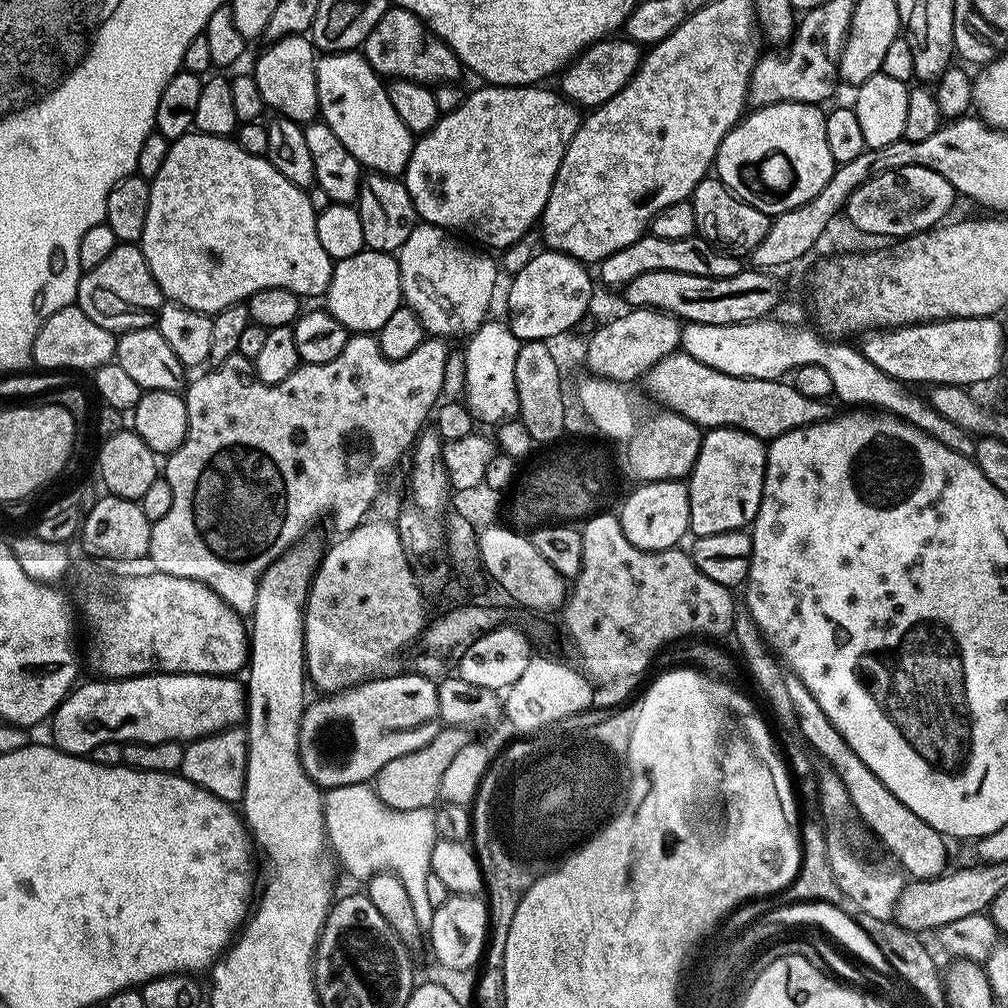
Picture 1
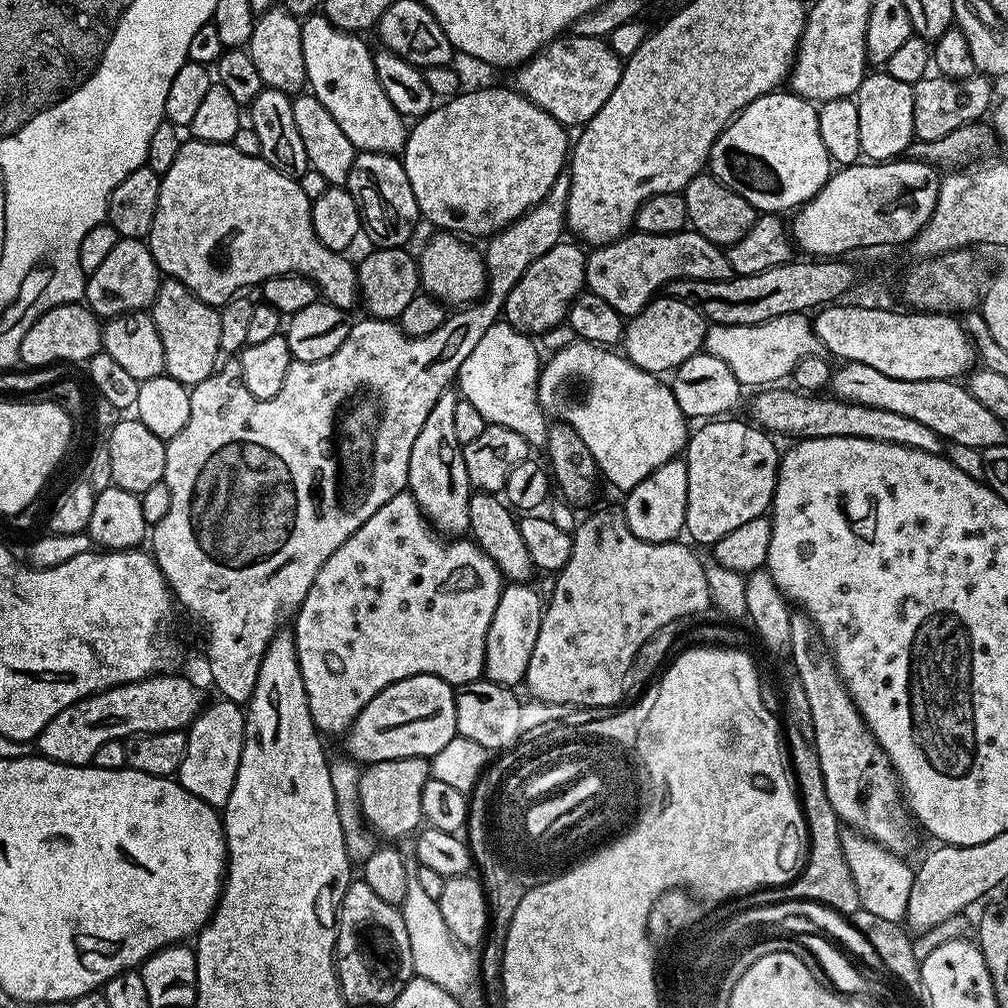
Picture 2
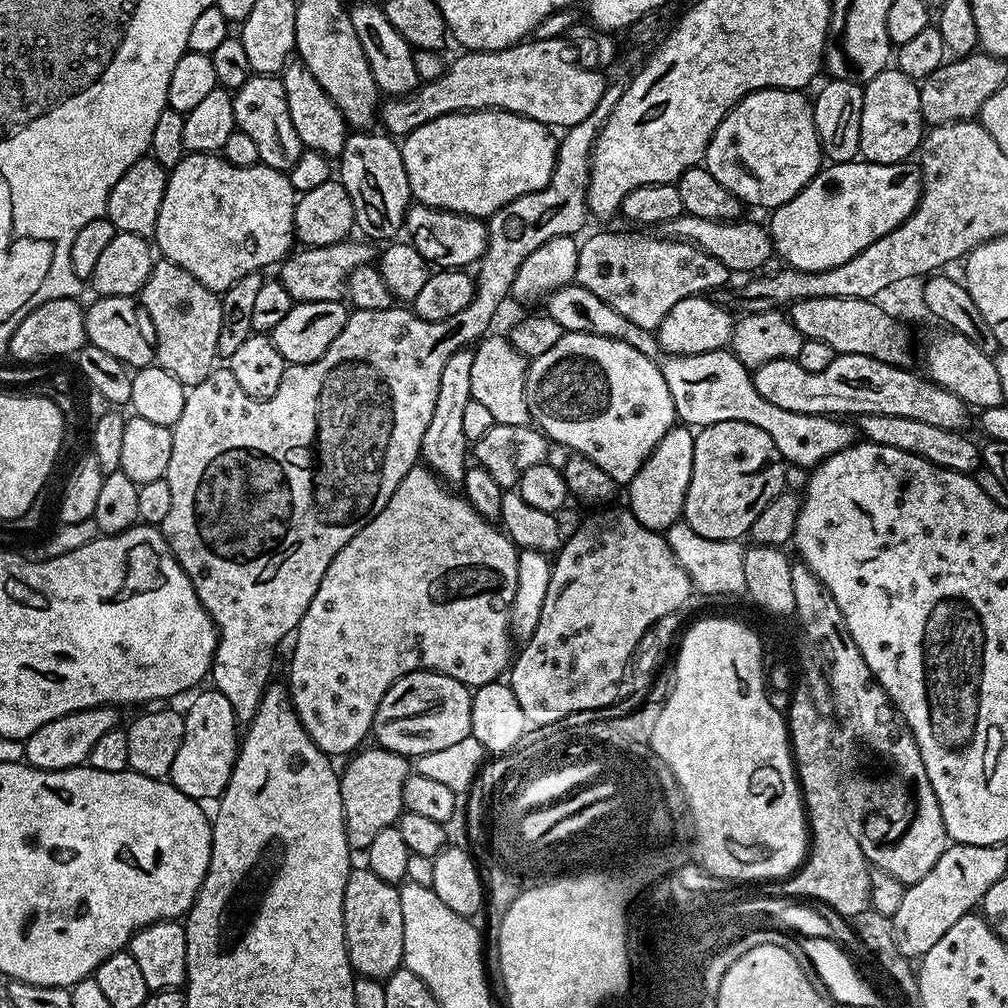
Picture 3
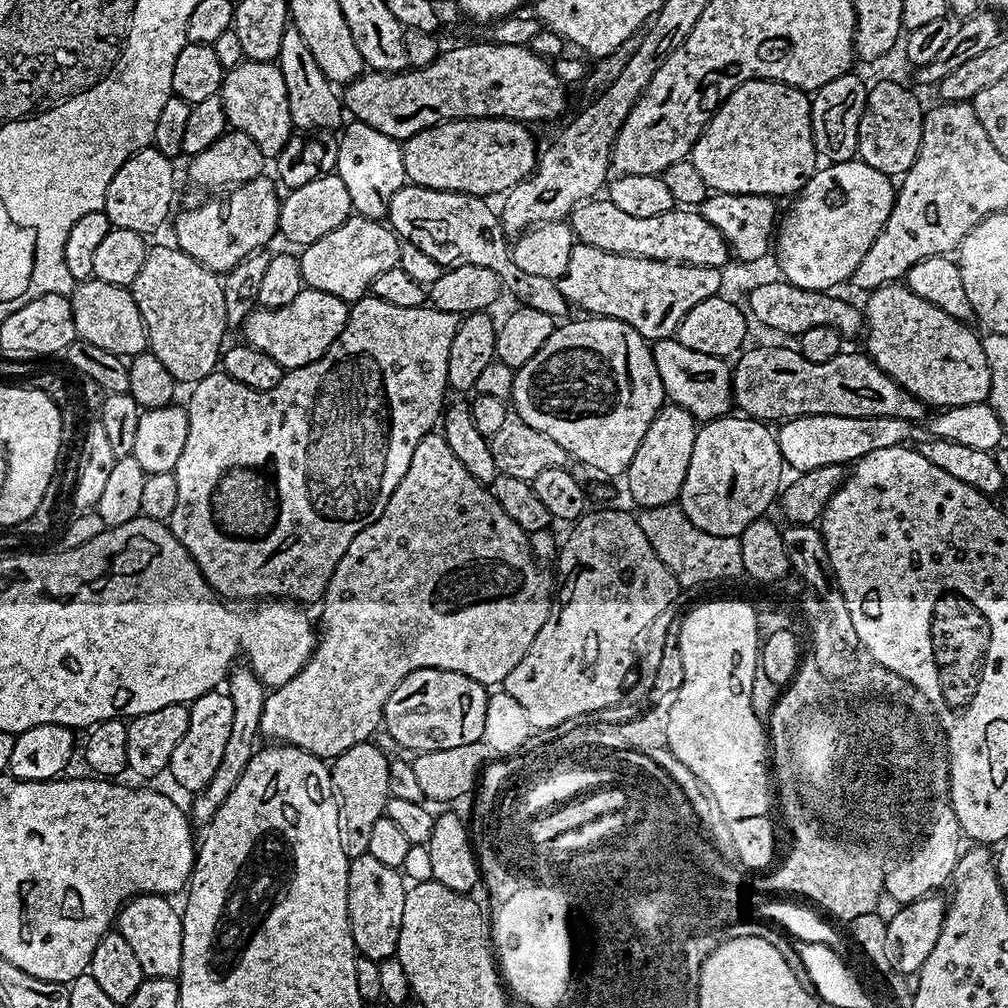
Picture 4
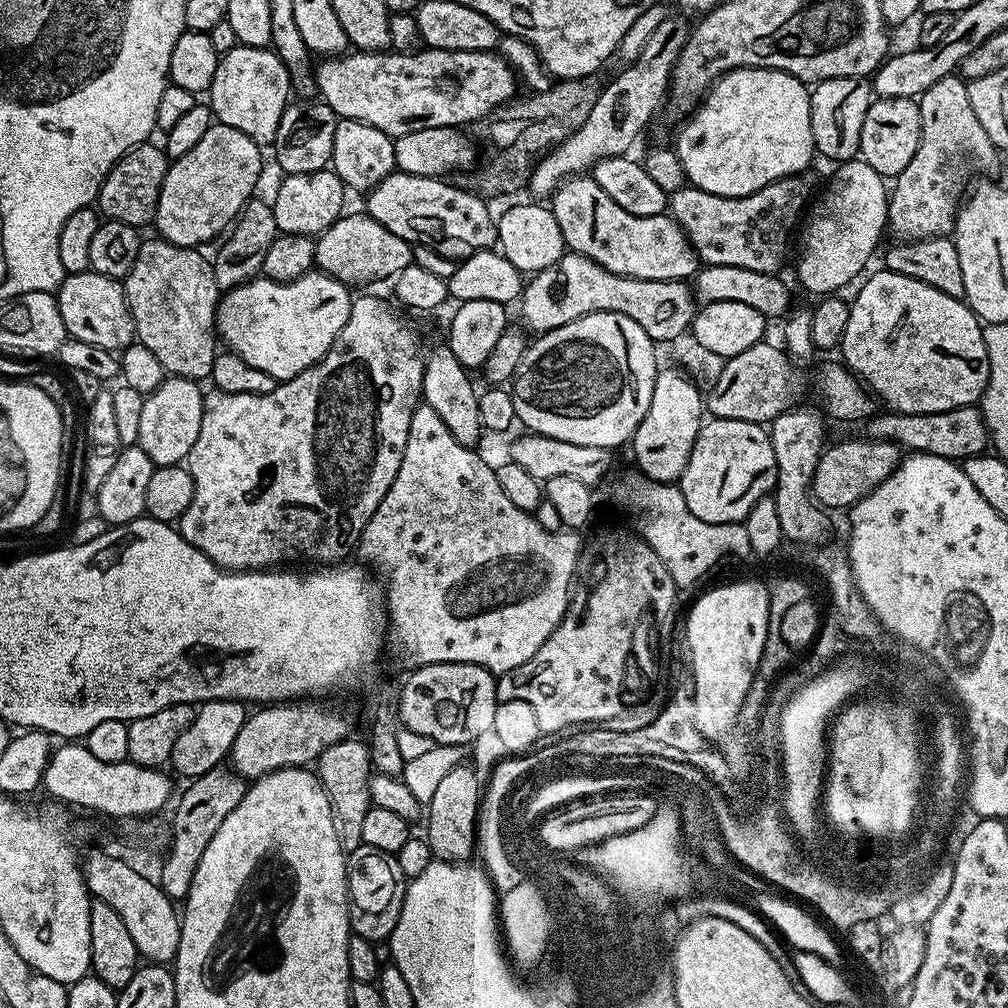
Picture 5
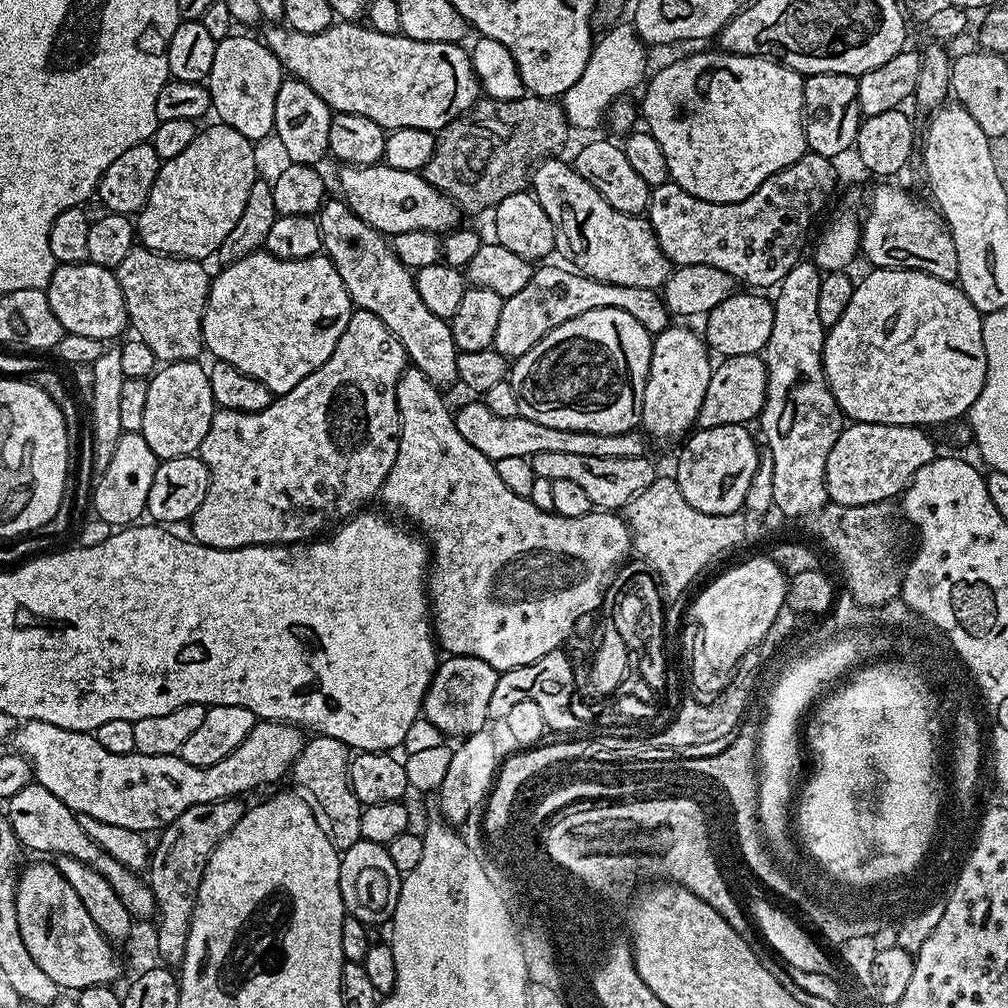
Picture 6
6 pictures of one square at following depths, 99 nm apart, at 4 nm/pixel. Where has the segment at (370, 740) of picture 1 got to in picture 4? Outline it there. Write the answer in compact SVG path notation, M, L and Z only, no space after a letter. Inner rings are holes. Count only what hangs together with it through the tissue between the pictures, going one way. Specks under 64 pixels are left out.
M437 668L414 670L414 674L402 678L402 682L398 682L394 694L390 694L384 707L382 728L383 731L388 731L388 736L394 743L409 748L412 754L449 750L456 746L478 743L484 740L489 695L489 689L485 685L474 682L474 678L466 678L466 674Z

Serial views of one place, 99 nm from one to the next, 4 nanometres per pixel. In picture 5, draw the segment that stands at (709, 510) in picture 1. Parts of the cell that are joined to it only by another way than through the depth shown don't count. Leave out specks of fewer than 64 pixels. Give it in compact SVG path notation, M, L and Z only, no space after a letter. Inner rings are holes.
M709 419L707 422L701 423L700 433L694 442L694 450L690 450L690 458L686 462L686 470L679 478L678 485L682 492L683 498L686 500L686 506L689 512L694 514L695 518L700 518L704 522L714 524L738 524L743 522L750 514L750 510L754 506L754 502L758 502L763 496L769 495L773 491L776 484L776 459L774 458L774 446L772 445L772 437L769 429L762 424L754 422L742 422L741 420L718 420Z

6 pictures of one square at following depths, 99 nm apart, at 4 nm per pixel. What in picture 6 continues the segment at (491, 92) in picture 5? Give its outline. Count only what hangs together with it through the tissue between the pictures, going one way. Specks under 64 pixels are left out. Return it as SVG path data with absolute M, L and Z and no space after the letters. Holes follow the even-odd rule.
M334 22L318 34L302 34L287 26L269 28L272 29L263 33L262 39L289 77L305 80L333 113L362 114L362 118L378 122L385 130L413 128L439 133L441 128L454 122L454 118L469 112L482 96L469 49L459 43L422 42L403 34L378 34L378 30L364 22Z

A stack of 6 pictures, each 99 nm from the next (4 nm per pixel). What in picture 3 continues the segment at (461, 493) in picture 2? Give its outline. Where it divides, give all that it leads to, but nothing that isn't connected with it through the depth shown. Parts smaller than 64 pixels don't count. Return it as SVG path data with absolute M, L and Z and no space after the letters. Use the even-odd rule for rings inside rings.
M460 349L450 356L442 370L441 385L434 404L433 417L423 434L420 447L423 463L431 468L445 484L460 486L464 482L464 469L468 466L466 456L470 454L470 442L463 433L463 410L472 399L470 377L474 353L471 349Z

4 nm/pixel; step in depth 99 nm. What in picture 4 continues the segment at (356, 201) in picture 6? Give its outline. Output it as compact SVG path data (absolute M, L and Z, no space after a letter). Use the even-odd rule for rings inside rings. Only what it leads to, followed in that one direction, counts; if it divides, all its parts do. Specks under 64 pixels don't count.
M405 184L391 198L387 219L392 230L408 243L417 246L445 268L462 265L483 266L494 270L501 287L525 308L539 310L554 318L562 318L570 305L559 287L550 279L528 274L511 256L510 242L501 226L499 213L485 197L461 192L436 191Z

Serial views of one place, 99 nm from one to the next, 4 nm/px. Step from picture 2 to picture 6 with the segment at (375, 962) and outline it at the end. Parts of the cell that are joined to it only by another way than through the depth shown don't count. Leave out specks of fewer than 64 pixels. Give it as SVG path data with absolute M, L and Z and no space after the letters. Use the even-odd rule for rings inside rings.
M362 839L354 842L340 858L340 893L345 913L369 926L387 925L398 906L401 879L402 874L385 845Z

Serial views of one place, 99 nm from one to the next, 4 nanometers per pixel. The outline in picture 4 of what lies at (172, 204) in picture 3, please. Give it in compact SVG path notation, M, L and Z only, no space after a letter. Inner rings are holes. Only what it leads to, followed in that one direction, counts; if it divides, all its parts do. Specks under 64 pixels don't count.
M261 174L259 176L255 176L252 180L248 180L244 184L237 184L235 188L231 189L231 191L225 195L228 196L225 200L208 200L205 204L198 205L197 208L188 208L185 212L177 211L174 216L174 224L176 220L176 240L174 239L175 247L181 248L181 250L183 250L186 254L190 254L190 258L194 258L198 262L202 262L202 266L206 266L209 270L211 270L211 272L223 274L229 272L229 270L234 266L238 266L238 262L242 262L242 258L246 258L251 252L259 252L265 246L268 246L264 244L271 242L272 235L274 237L277 235L280 226L280 201L282 196L281 193L276 193L277 185L275 183L272 185L266 177L267 175Z

